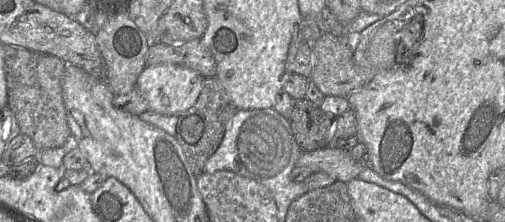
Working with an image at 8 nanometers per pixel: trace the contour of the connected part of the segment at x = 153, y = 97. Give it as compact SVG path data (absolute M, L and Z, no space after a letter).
M159 64L146 66L138 77L136 88L148 102L149 110L162 115L179 116L191 108L203 89L204 77L187 67Z

